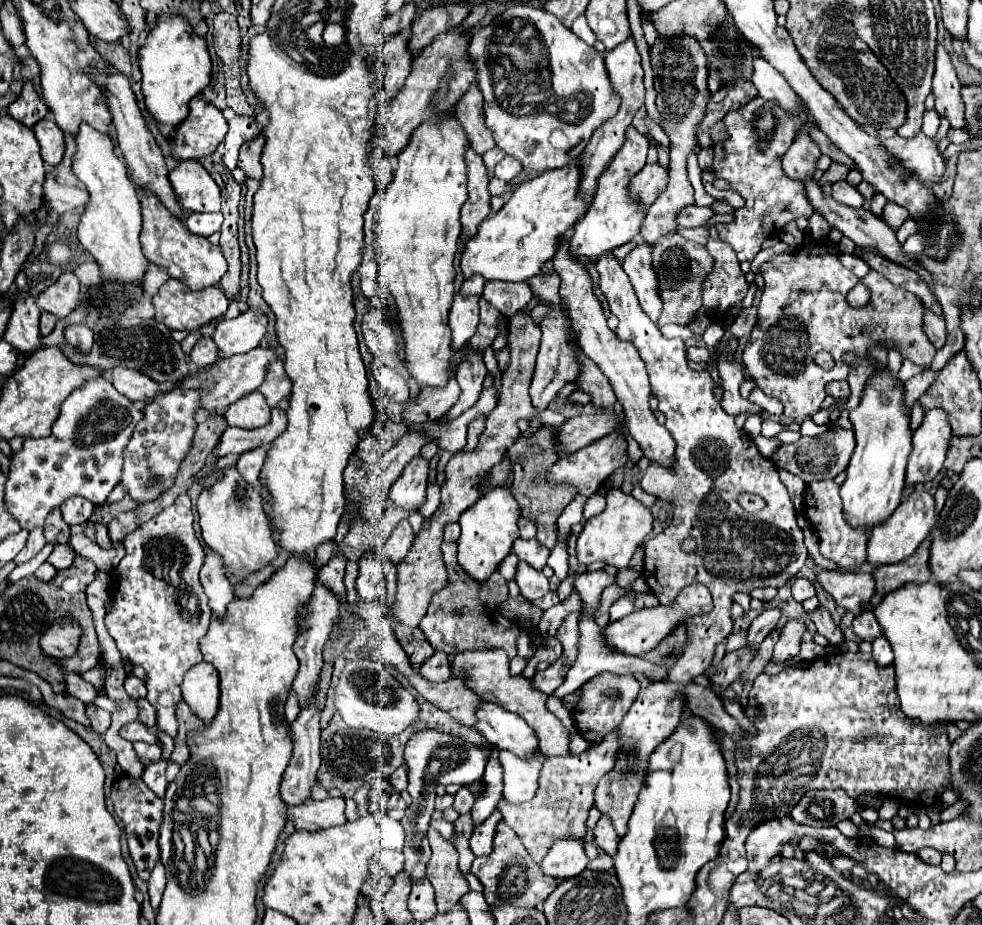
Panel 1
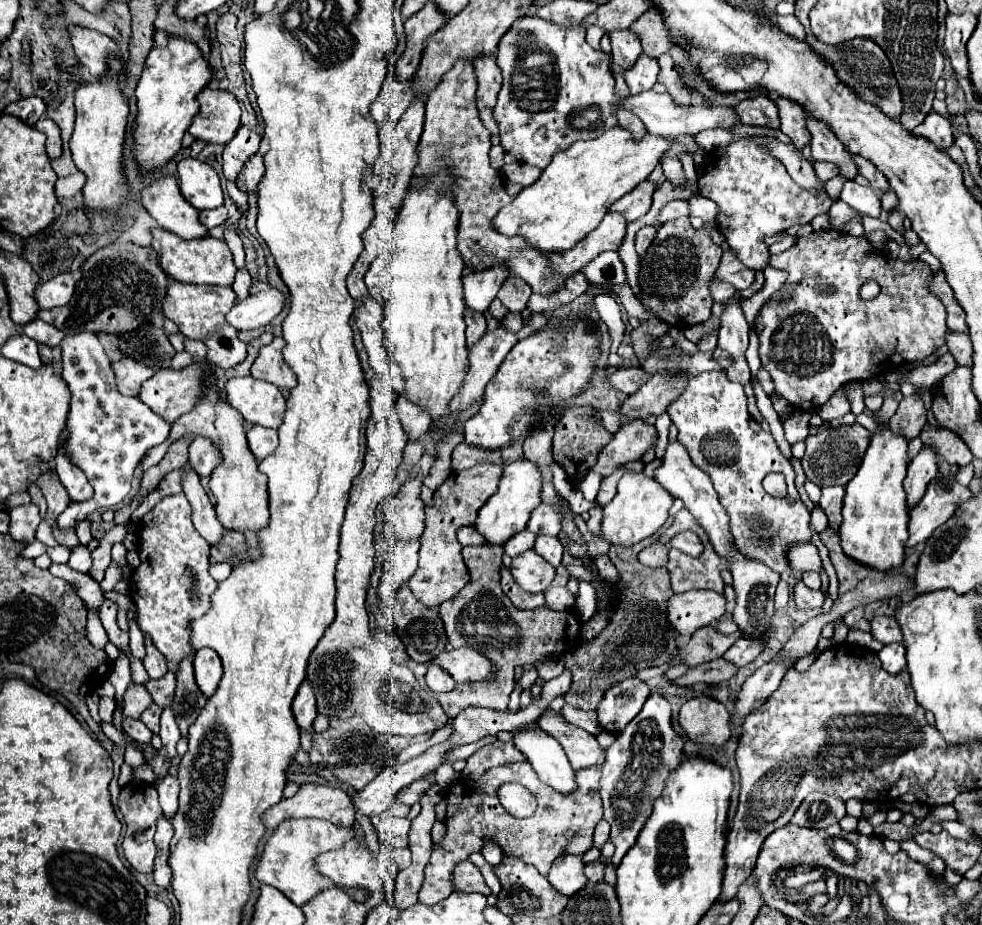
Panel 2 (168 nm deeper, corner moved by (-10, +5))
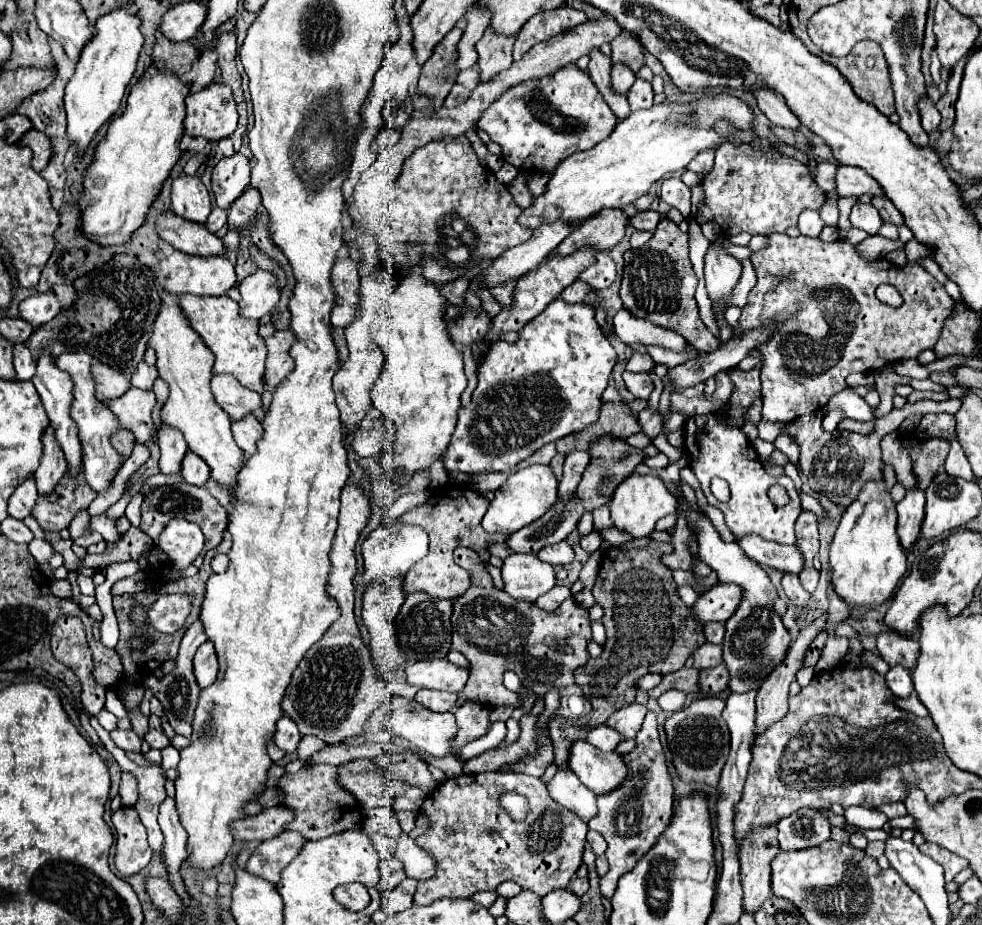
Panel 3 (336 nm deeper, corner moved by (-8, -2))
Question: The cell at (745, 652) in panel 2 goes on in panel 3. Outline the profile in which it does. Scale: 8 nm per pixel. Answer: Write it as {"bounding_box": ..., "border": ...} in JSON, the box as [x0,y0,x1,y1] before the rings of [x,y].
{"bounding_box":[698,664,728,694],"border":[[[724,664],[698,674],[698,688],[704,694],[716,694],[716,692],[724,690],[726,686],[728,686],[728,672],[726,672]]]}

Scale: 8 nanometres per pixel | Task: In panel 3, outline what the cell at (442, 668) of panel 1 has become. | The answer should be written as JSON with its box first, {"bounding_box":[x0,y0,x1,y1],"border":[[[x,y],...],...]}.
{"bounding_box":[414,690,458,712],"border":[[[418,690],[414,700],[418,704],[424,704],[424,708],[432,710],[432,712],[448,712],[456,706],[458,694],[450,694],[450,692],[438,692],[438,690]]]}

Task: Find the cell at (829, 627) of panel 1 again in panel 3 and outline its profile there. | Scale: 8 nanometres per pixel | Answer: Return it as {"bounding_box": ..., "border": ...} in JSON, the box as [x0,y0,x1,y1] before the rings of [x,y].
{"bounding_box":[782,574,810,606],"border":[[[784,574],[784,576],[782,576],[782,588],[784,588],[786,596],[788,596],[794,604],[800,604],[800,606],[802,606],[802,604],[806,604],[808,598],[810,598],[810,594],[804,592],[804,588],[802,588],[802,584],[800,584],[800,580],[798,580],[796,574]]]}

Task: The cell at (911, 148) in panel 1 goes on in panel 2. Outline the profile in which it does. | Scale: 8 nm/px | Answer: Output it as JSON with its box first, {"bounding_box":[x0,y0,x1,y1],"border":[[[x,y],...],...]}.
{"bounding_box":[912,111,954,151],"border":[[[932,111],[922,125],[918,125],[916,129],[912,129],[912,135],[916,137],[924,137],[930,143],[934,143],[940,151],[946,151],[948,147],[954,145],[954,135],[952,135],[952,125],[948,119],[944,119],[942,115],[938,115],[936,111]]]}

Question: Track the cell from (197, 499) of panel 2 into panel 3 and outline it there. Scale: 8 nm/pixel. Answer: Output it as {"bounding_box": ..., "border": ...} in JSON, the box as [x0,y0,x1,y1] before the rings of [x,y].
{"bounding_box":[158,424,188,474],"border":[[[162,424],[162,428],[158,430],[158,444],[160,444],[160,472],[164,474],[174,474],[180,472],[182,468],[182,458],[188,450],[184,436],[180,430]]]}

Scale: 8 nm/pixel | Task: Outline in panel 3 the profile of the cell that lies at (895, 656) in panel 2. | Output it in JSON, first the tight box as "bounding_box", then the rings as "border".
{"bounding_box":[886,666,914,698],"border":[[[902,666],[890,668],[890,672],[886,674],[886,684],[888,684],[888,688],[892,692],[896,692],[898,698],[908,698],[914,692],[910,670],[906,670]]]}

